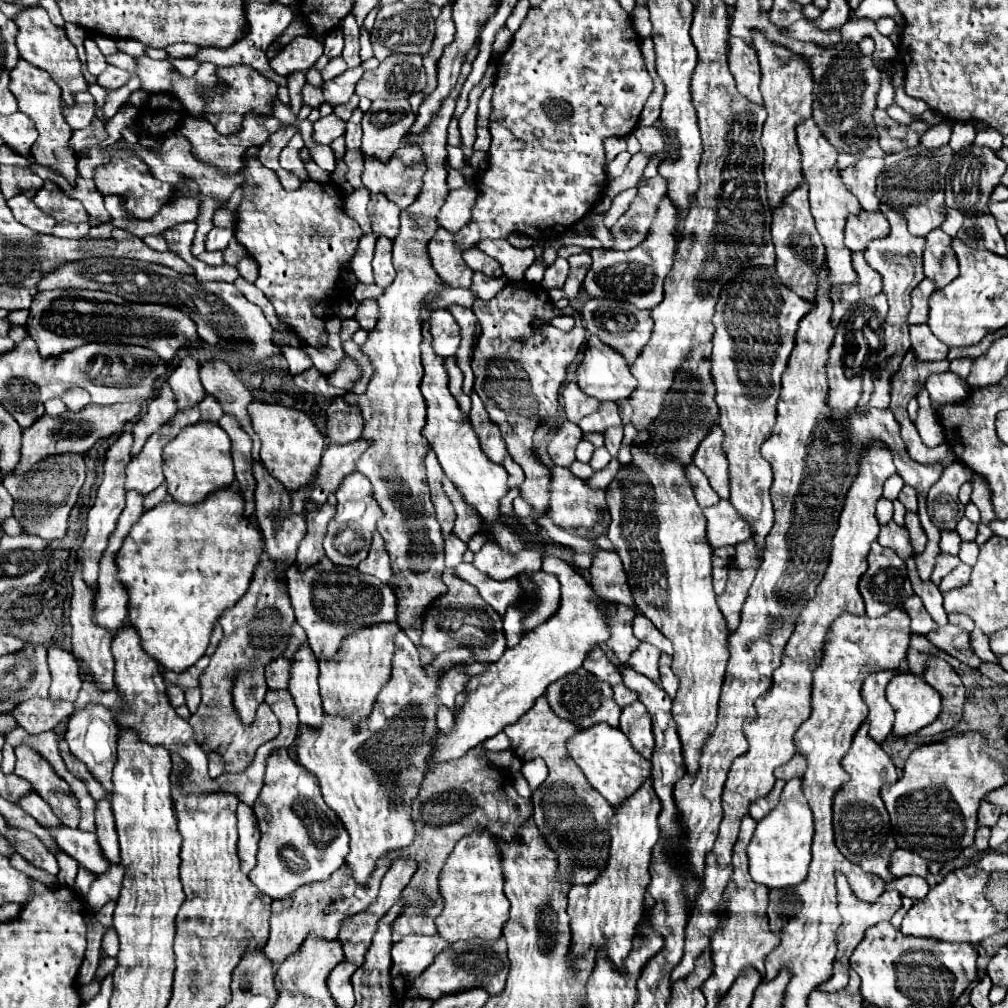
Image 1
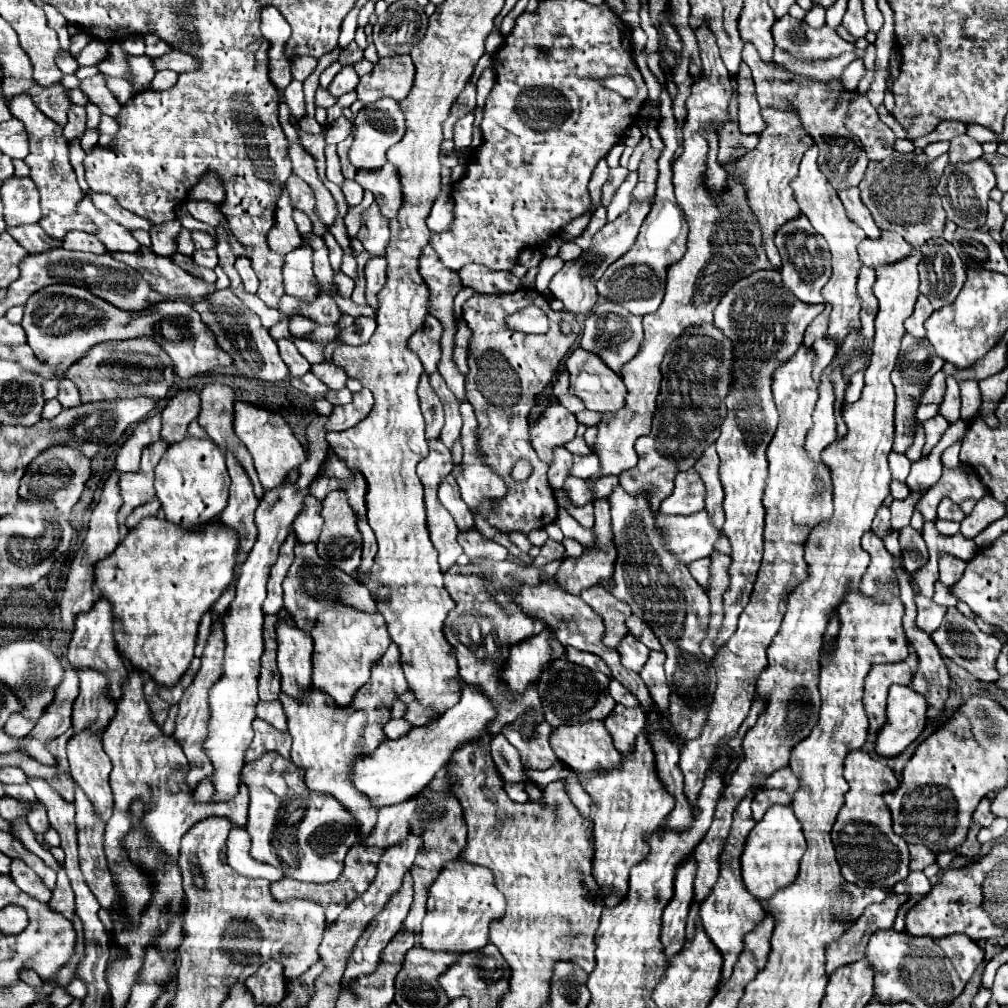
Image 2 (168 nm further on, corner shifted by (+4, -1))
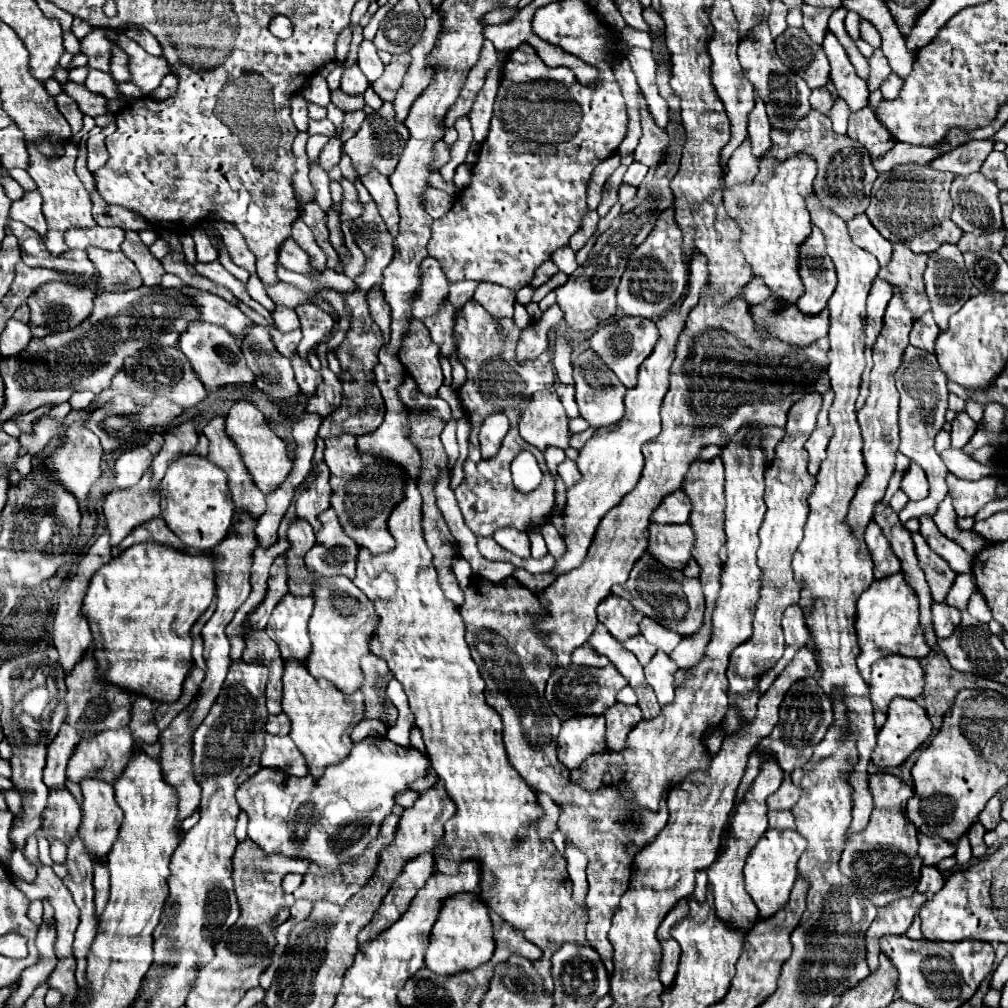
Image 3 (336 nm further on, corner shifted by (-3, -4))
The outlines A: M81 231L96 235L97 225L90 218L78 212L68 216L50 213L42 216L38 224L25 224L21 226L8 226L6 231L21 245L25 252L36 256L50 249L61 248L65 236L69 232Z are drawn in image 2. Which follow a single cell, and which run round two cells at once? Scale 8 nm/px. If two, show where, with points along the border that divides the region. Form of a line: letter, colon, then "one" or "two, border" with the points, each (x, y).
A: two, border (37, 224), (49, 236), (61, 242)

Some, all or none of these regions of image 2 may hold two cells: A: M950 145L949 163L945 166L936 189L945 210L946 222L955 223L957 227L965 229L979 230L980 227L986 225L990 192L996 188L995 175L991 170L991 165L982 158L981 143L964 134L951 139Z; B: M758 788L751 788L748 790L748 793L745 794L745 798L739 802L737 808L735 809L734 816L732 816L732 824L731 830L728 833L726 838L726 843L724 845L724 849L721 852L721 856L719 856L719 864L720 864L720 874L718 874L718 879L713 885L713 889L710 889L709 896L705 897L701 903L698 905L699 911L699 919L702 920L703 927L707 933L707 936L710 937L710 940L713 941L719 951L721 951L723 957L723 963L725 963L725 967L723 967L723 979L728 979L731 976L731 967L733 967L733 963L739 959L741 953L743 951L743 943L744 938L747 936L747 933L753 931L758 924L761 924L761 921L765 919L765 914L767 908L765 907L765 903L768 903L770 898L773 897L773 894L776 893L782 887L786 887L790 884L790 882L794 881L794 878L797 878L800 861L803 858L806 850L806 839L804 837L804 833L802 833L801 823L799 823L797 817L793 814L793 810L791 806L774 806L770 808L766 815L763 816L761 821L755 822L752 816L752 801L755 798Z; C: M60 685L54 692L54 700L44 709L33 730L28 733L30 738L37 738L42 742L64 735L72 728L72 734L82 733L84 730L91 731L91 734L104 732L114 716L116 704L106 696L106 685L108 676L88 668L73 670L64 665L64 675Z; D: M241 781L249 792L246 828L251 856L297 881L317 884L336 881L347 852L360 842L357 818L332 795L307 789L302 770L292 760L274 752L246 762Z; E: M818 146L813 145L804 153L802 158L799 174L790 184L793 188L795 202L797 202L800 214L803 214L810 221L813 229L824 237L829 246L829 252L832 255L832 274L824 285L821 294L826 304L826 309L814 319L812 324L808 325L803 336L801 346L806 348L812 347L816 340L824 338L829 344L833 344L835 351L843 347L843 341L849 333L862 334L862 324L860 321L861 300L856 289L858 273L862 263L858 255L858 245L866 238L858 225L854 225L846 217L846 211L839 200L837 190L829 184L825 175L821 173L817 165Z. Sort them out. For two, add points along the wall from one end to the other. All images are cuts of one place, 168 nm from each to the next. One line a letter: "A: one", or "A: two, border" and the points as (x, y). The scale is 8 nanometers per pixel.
A: two, border (981, 158), (968, 162), (949, 163)
B: two, border (756, 822), (746, 836), (739, 857), (739, 867), (741, 884), (763, 904)
C: two, border (76, 670), (75, 672), (79, 680), (79, 691), (71, 707), (71, 727)
D: one
E: two, border (826, 304), (829, 306), (829, 315), (824, 337)

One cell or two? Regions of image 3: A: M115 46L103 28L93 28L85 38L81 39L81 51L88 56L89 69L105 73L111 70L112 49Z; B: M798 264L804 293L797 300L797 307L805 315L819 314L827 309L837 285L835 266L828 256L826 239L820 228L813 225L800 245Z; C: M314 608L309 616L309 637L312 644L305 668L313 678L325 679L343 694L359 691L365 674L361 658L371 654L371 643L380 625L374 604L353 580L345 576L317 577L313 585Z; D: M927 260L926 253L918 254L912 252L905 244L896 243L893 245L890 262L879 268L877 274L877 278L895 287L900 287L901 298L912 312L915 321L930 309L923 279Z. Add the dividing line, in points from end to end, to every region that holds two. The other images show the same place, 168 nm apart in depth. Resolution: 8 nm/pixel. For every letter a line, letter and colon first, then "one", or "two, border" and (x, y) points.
A: one
B: one
C: one
D: one

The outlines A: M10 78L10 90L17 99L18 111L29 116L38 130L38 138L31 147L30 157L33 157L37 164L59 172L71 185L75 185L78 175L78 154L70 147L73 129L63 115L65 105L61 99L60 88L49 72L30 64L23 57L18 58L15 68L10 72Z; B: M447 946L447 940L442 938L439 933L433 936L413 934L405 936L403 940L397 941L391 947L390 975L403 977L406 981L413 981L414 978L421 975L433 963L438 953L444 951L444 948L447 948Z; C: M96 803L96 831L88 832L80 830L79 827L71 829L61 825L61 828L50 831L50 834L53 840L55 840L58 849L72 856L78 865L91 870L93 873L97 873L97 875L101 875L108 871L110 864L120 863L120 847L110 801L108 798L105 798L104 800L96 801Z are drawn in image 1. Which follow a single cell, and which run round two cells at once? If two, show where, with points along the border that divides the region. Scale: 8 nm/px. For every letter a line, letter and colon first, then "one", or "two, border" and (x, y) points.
A: one
B: one
C: two, border (96, 831), (98, 844), (104, 857), (110, 863)

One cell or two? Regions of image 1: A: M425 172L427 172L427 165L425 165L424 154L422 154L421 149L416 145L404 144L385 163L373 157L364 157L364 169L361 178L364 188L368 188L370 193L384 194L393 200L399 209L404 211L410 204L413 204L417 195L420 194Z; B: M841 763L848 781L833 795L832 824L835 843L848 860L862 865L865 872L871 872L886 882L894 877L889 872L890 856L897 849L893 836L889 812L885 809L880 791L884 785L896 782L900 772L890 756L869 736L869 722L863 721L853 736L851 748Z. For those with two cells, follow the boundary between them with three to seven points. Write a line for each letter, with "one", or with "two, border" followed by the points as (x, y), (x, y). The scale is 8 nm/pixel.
A: one
B: one

